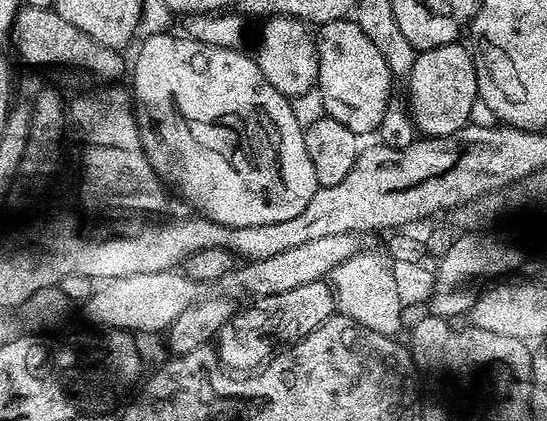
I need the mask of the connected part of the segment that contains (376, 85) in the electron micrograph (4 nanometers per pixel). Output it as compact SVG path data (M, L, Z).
M349 17L320 24L315 42L319 61L315 90L322 95L326 116L339 121L339 125L347 125L359 137L366 137L372 131L374 134L391 105L389 94L395 83L387 61L383 61L383 53L375 49L371 37Z

